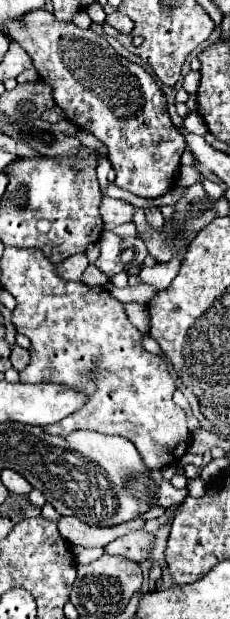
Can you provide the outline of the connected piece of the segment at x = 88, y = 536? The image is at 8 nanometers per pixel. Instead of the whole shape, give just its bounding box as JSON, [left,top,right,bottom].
[59,516,145,548]

